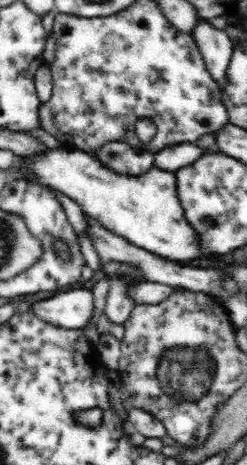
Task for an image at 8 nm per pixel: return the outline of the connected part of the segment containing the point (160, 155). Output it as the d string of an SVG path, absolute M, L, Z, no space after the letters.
M194 142L163 147L153 155L155 156L153 165L174 172L197 161L205 151Z

